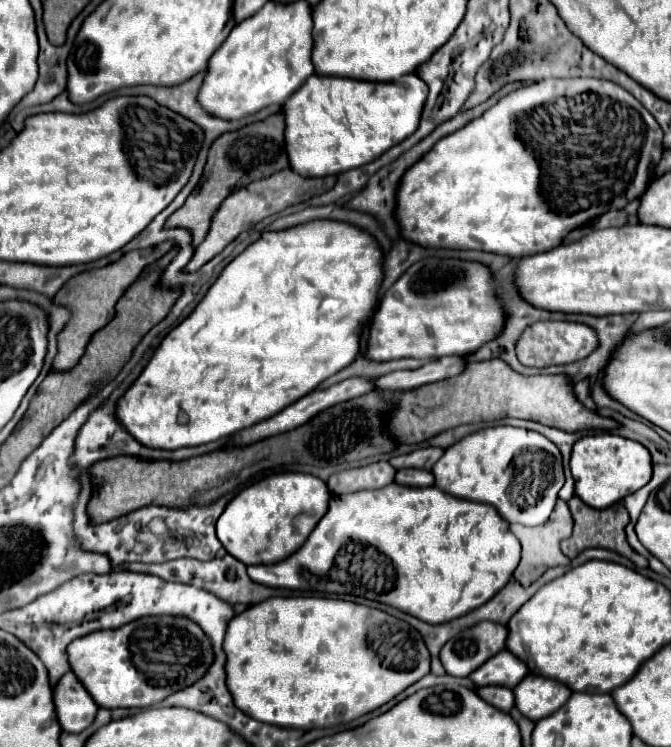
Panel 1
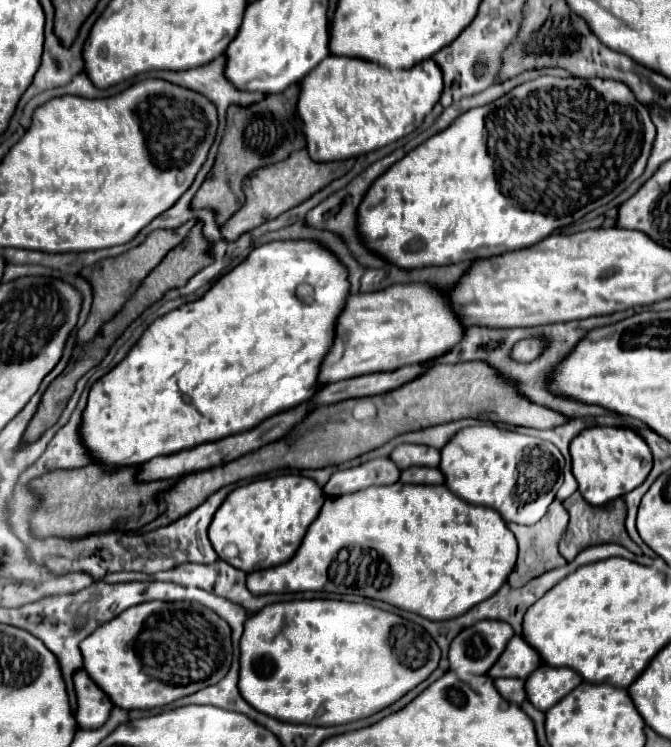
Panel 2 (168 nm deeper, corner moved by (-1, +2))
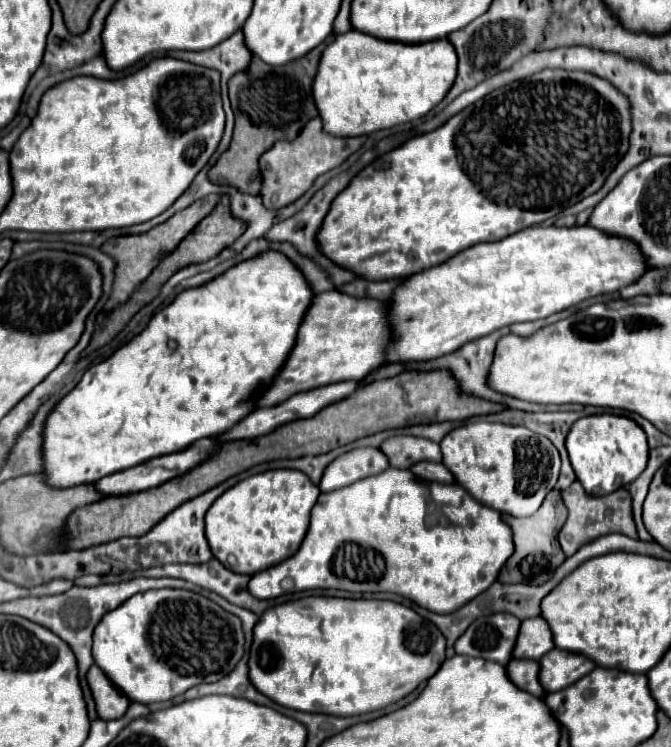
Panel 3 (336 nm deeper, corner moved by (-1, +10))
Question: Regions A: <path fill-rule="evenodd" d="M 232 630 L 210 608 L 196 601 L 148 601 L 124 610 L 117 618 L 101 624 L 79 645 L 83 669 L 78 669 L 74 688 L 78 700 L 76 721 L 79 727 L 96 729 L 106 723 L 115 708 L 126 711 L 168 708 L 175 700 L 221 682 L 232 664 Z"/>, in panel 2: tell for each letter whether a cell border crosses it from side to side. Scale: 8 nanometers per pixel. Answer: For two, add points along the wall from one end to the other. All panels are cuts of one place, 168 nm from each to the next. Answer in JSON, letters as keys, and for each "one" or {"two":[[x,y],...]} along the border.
{"A":{"two":[[82,669],[99,688],[116,707]]}}

